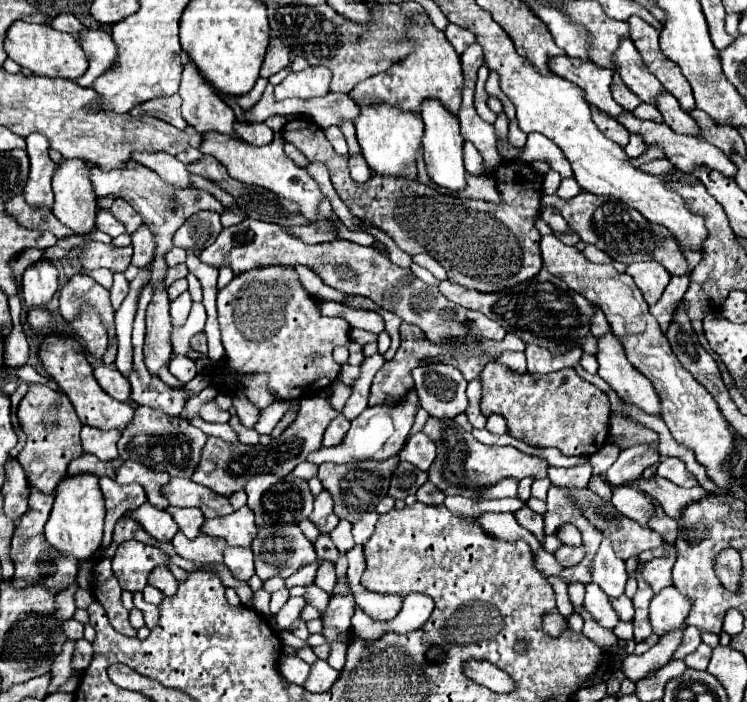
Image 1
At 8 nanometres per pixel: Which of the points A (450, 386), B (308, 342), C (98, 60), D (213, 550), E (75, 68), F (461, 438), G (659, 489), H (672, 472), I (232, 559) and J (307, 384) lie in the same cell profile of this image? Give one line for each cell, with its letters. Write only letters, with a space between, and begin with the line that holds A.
A
B J
C
D
E
F
G
H
I

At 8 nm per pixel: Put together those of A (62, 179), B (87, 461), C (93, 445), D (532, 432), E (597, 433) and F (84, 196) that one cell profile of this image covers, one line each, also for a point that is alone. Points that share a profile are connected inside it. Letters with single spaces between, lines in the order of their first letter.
A F
B
C
D E

